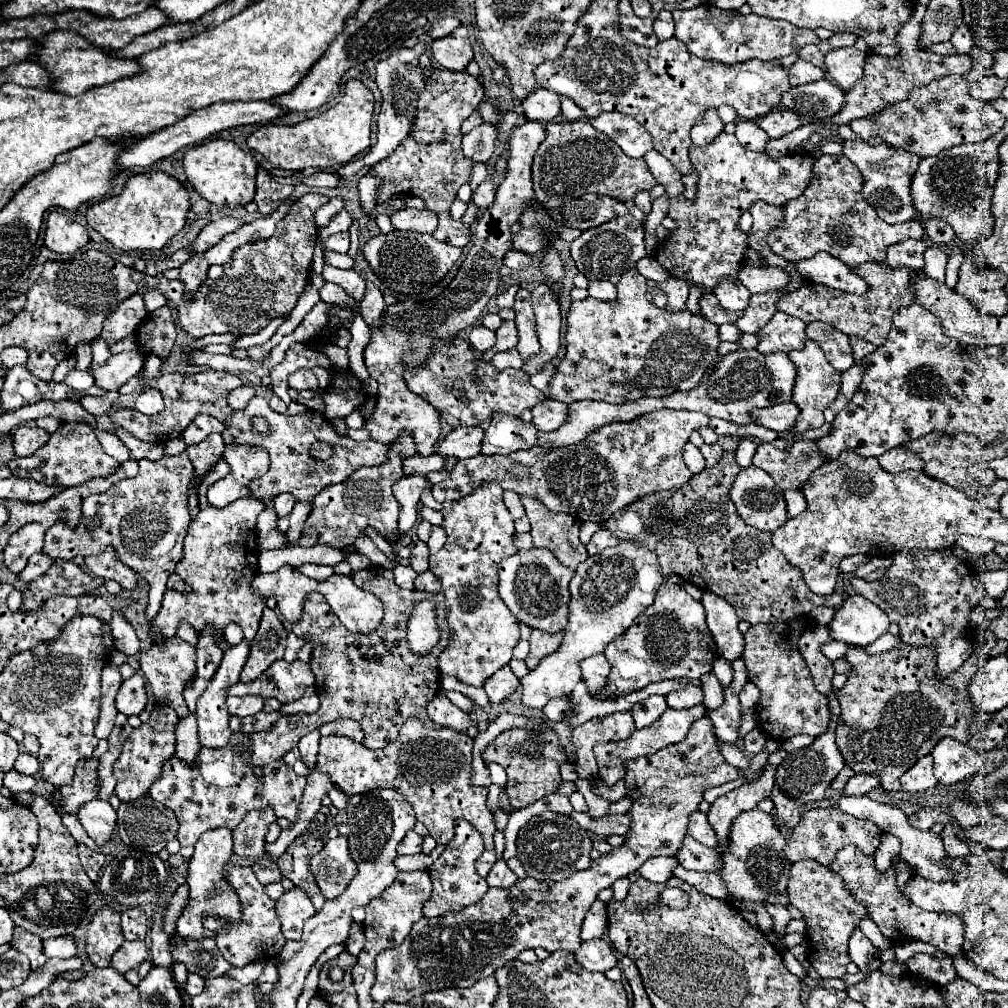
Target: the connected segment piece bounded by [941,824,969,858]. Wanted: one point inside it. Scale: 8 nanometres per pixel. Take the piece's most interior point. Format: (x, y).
(954, 847)

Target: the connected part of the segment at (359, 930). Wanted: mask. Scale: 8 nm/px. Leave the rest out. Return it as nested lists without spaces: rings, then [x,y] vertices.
[[[353,924],[351,930],[349,930],[349,938],[345,942],[345,948],[351,952],[351,954],[359,954],[361,948],[365,944],[365,934],[363,934],[363,926],[361,924]]]

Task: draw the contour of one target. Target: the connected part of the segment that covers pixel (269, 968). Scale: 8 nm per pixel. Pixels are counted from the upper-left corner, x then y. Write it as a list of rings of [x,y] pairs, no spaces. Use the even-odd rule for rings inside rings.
[[[267,962],[263,972],[261,972],[261,976],[255,982],[257,984],[263,984],[263,982],[271,982],[273,984],[273,982],[277,982],[277,966],[273,962]]]

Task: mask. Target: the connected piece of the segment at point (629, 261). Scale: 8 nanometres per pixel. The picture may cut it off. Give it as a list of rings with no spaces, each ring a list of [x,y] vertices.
[[[627,214],[625,218],[615,218],[597,228],[589,228],[571,244],[571,256],[577,270],[585,274],[587,280],[609,280],[611,284],[617,284],[621,274],[635,268],[635,264],[645,258],[643,226]]]

